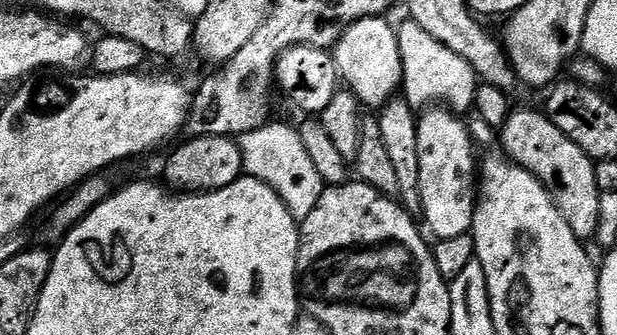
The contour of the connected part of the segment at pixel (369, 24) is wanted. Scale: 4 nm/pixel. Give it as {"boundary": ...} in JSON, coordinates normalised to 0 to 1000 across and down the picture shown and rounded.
{"boundary":[[[624,51],[587,54],[572,66],[541,140],[541,188],[548,230],[580,290],[588,319],[616,322],[647,278],[653,254],[645,93],[626,69]]]}

